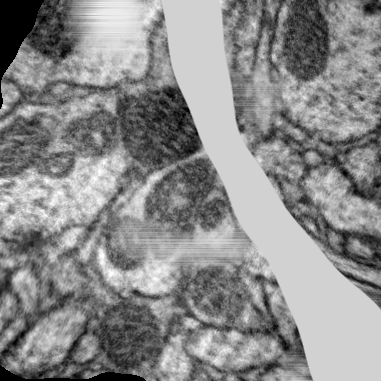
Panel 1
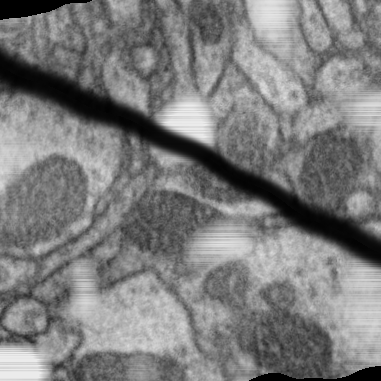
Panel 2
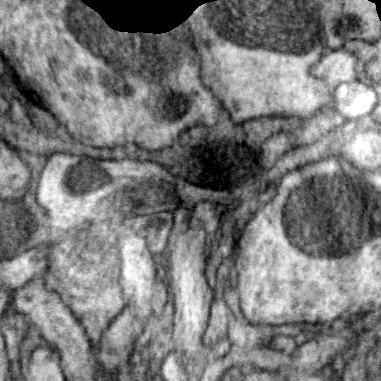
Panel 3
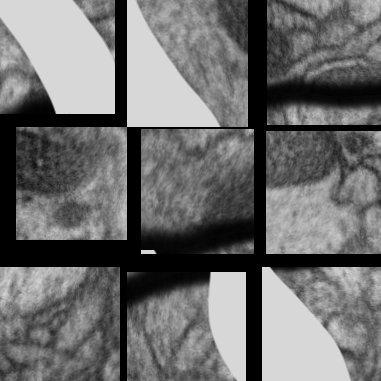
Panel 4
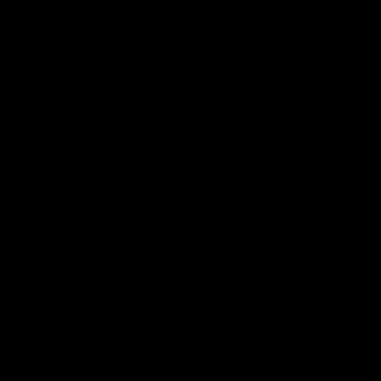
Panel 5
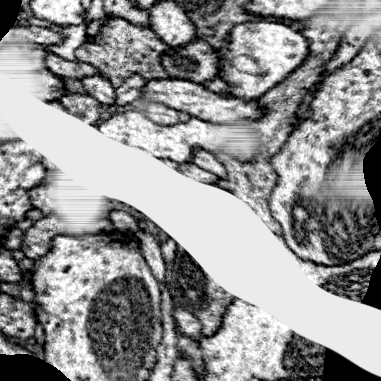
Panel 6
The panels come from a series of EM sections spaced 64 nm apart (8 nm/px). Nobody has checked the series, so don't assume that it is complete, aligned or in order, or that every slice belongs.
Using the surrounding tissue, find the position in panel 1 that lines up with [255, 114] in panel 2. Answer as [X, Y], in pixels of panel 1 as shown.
[221, 309]

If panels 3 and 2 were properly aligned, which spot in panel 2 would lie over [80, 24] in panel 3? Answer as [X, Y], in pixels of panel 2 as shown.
[314, 341]

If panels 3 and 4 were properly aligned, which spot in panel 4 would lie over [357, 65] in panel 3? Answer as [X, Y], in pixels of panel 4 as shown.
[377, 184]

